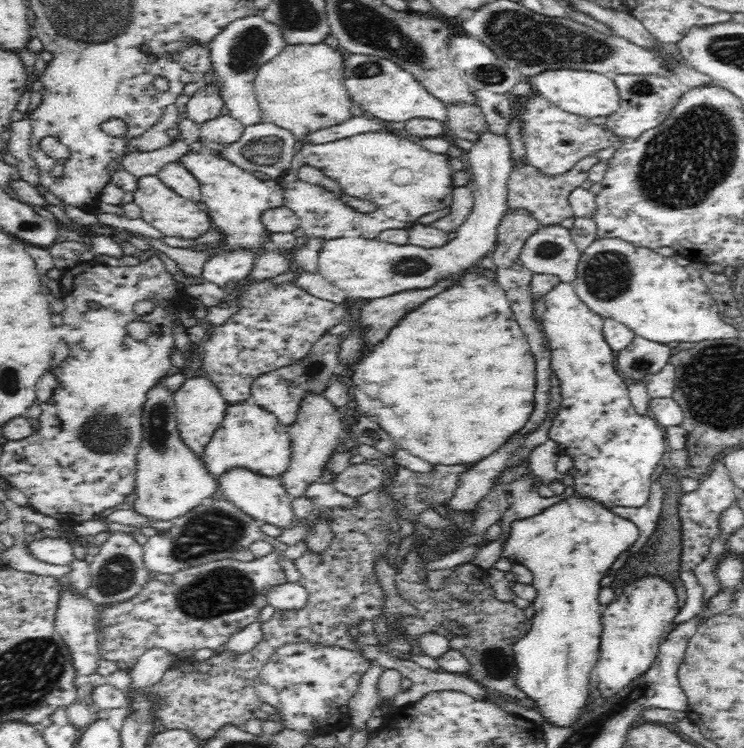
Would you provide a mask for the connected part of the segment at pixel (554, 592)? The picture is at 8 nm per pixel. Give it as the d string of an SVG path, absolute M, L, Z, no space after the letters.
M568 497L562 502L546 508L542 514L538 516L533 516L532 518L527 518L526 520L517 520L510 525L510 534L502 546L502 554L500 558L506 558L510 560L512 564L516 563L525 566L528 570L533 572L533 587L536 589L537 595L536 599L533 601L534 618L532 618L532 628L530 632L520 638L518 642L514 644L514 670L512 672L512 684L516 688L520 697L526 697L528 700L534 702L536 706L535 710L540 712L540 716L544 718L542 720L543 724L540 726L542 730L544 729L572 729L576 726L577 722L584 717L584 708L586 708L586 702L588 702L588 696L593 692L594 678L593 673L599 654L601 652L602 645L602 634L604 630L604 624L602 623L602 616L600 614L600 603L598 600L598 594L600 594L600 580L604 578L606 572L608 572L610 566L616 562L616 559L624 550L628 550L636 540L640 538L640 530L636 527L635 523L632 523L629 519L624 519L619 517L610 511L610 509L599 508L596 504L586 504L586 501L574 500L574 497Z

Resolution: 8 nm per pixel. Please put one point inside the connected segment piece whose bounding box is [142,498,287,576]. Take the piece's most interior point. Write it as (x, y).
(214, 531)

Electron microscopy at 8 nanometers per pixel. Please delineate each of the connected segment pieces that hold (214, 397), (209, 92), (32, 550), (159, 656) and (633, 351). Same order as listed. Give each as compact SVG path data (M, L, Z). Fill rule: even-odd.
M204 376L185 378L173 394L173 400L176 406L175 418L180 436L186 446L200 455L203 446L210 440L214 431L220 428L221 422L225 420L231 404L226 401L221 390L208 377Z
M214 83L196 91L186 103L184 117L198 125L217 118L222 112L222 101L214 94Z
M44 537L26 542L30 557L51 565L66 565L74 555L71 545L61 538Z
M154 647L146 650L137 658L137 664L130 673L134 686L149 687L162 679L176 659L176 655L168 647Z
M636 338L628 348L617 352L617 368L630 381L640 381L658 374L671 362L675 350L663 342Z

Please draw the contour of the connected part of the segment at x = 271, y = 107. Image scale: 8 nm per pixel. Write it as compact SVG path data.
M322 41L314 44L288 44L281 52L282 58L274 58L274 62L266 62L258 70L253 85L257 101L264 113L264 123L272 123L279 128L288 130L298 141L307 139L318 130L326 130L341 125L353 118L350 110L352 104L349 93L342 82L342 70L345 60L336 48Z

